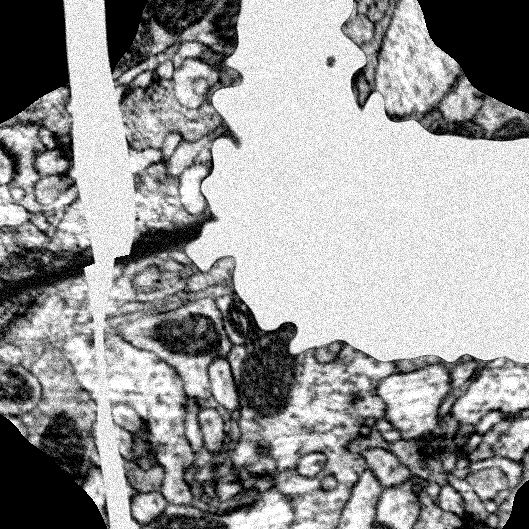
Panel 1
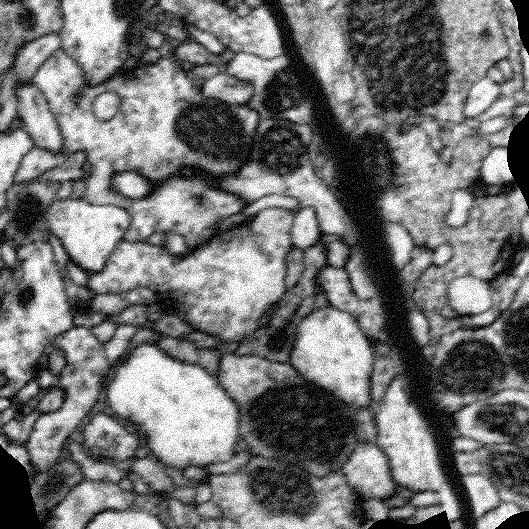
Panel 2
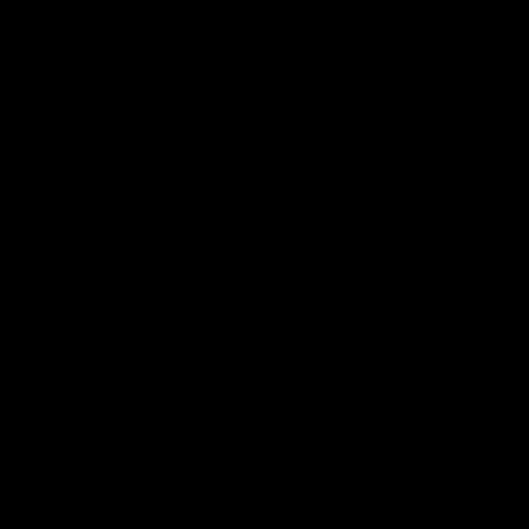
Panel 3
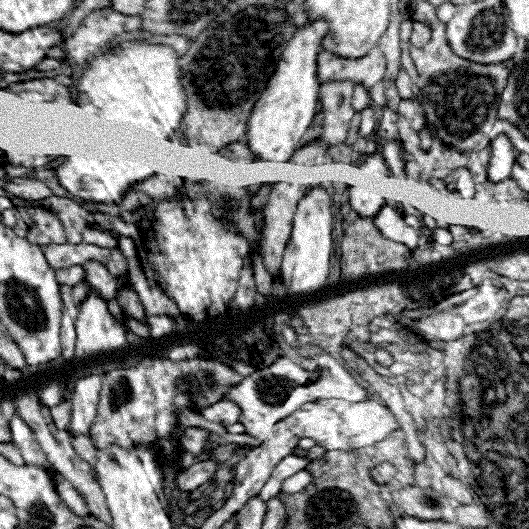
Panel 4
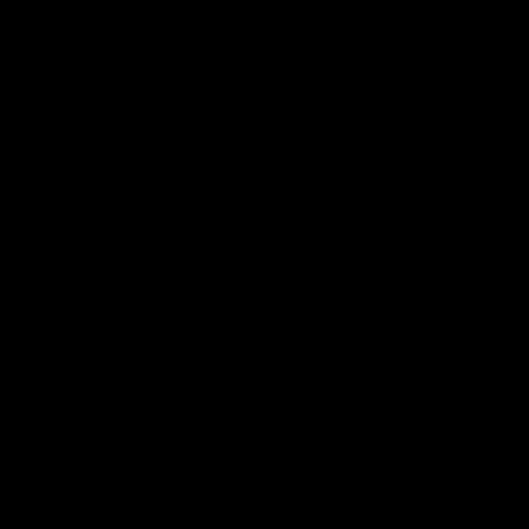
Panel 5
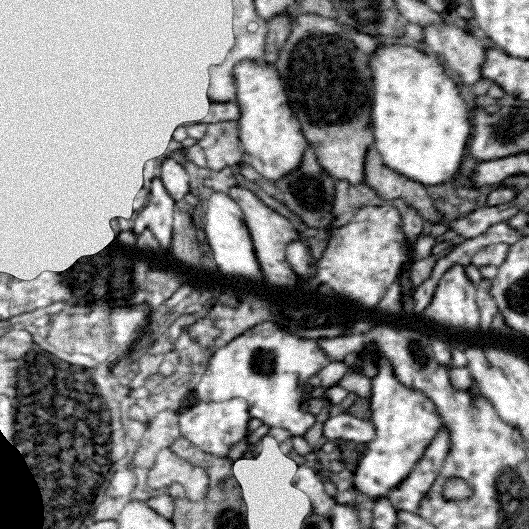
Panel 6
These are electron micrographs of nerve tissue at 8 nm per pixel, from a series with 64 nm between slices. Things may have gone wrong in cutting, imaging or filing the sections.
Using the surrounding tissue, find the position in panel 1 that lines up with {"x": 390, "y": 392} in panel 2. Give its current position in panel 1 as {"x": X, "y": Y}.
{"x": 403, "y": 107}

